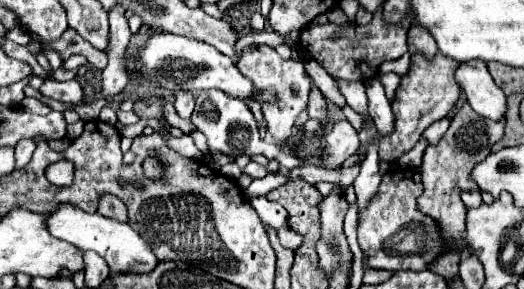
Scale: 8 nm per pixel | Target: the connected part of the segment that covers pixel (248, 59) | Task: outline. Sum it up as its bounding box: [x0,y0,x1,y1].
[238,45,310,149]

